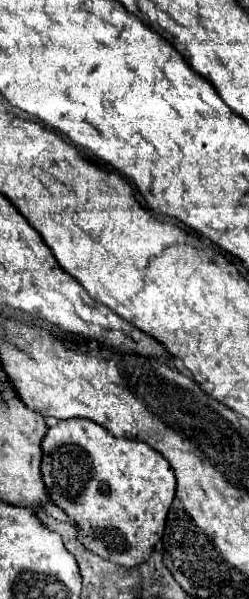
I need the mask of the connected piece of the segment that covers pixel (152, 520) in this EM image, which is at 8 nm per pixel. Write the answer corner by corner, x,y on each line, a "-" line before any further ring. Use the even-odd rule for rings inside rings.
72,418
62,420
44,436
42,476
52,502
78,522
78,538
82,544
102,558
120,566
136,566
144,562
154,544
162,538
166,514
174,500
176,478
168,460
152,446
136,440
116,438
106,428
92,420

